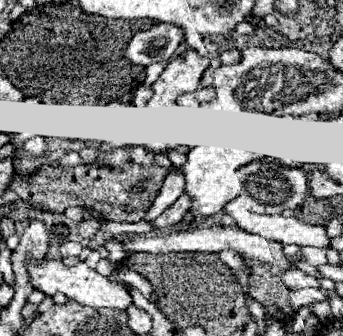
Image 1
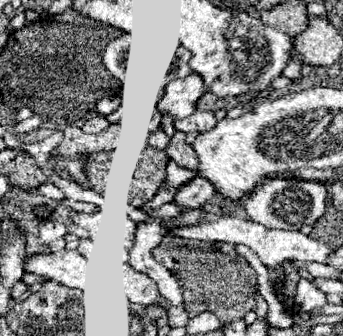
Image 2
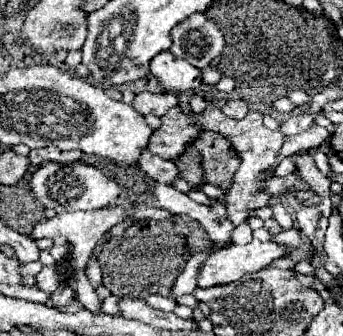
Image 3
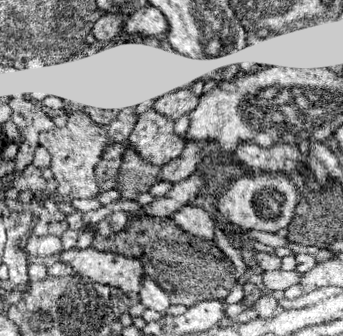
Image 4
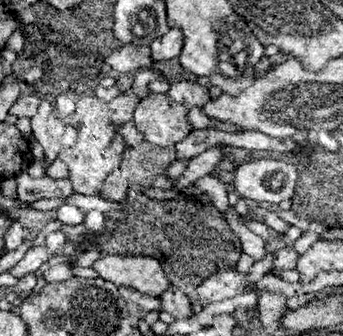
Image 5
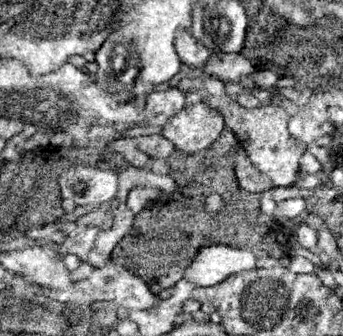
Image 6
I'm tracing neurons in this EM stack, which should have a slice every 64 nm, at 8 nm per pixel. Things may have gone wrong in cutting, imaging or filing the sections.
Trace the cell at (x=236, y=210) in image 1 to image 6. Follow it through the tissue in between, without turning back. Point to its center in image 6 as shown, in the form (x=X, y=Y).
(x=80, y=186)

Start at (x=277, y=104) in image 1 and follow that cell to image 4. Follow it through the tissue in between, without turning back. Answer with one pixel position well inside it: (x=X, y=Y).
(x=293, y=99)

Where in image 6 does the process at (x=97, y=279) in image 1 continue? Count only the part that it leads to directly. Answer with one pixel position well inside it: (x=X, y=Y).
(x=215, y=262)

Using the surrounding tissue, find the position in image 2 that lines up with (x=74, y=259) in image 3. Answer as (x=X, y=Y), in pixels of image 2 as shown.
(x=281, y=277)

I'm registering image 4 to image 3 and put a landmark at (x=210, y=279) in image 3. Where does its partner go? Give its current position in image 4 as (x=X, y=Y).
(x=121, y=284)

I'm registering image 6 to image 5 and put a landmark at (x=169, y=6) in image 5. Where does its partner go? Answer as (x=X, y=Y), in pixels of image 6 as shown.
(x=190, y=13)

